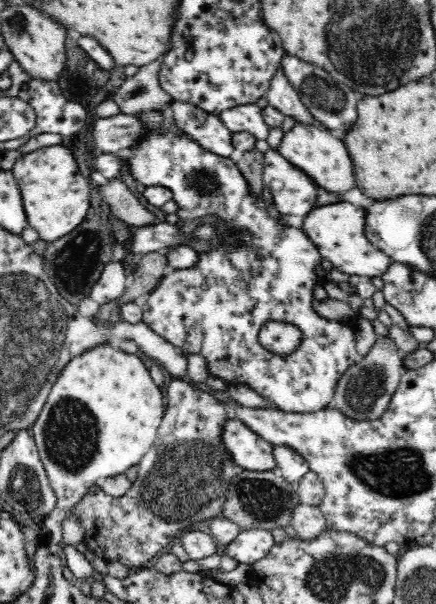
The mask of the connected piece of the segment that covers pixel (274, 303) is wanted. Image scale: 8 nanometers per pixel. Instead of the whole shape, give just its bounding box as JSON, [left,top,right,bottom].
[123,110,362,413]

